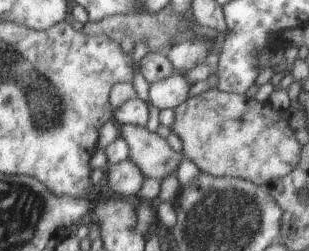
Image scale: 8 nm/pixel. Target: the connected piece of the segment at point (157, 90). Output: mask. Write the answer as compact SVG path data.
M174 70L168 78L149 84L148 100L156 108L174 110L190 98L191 86L194 84L190 84L184 74Z

